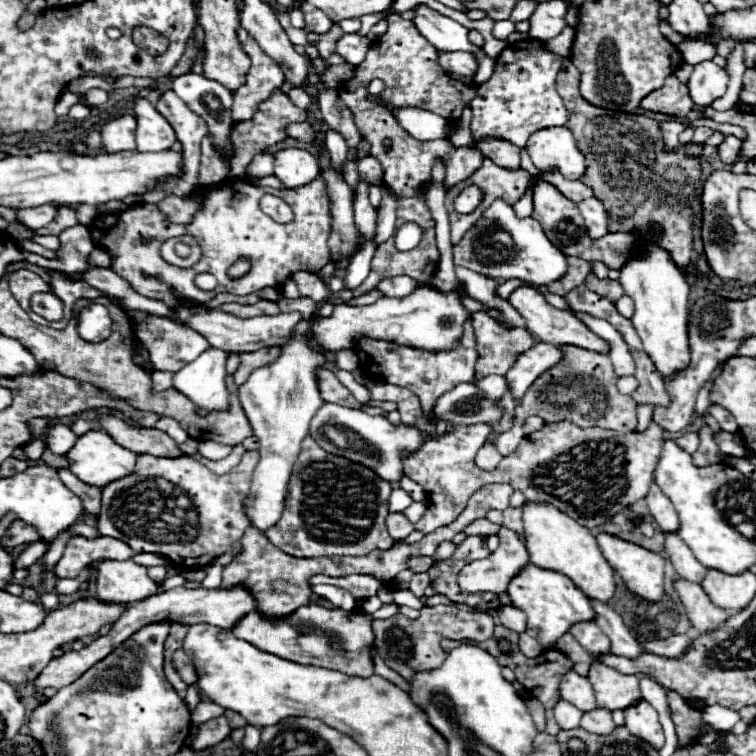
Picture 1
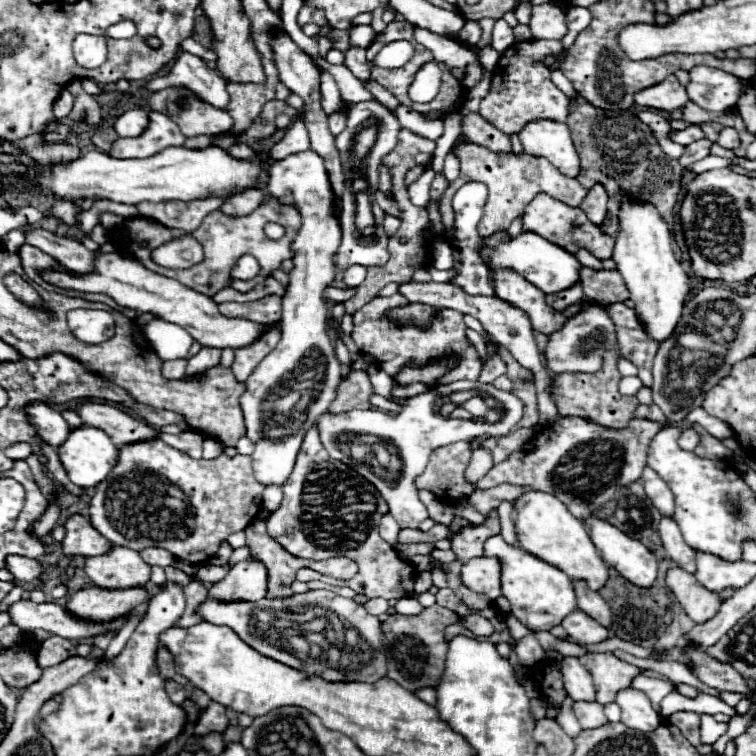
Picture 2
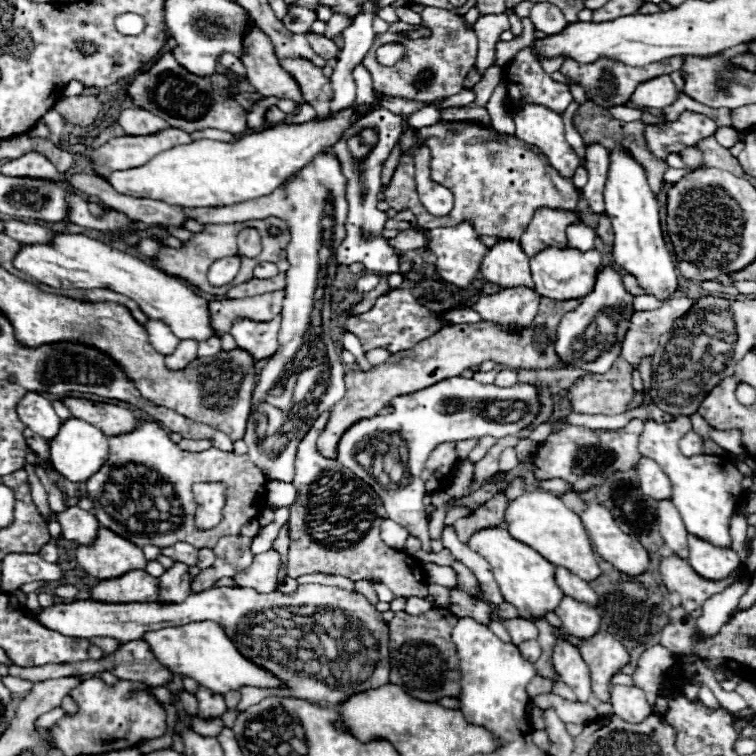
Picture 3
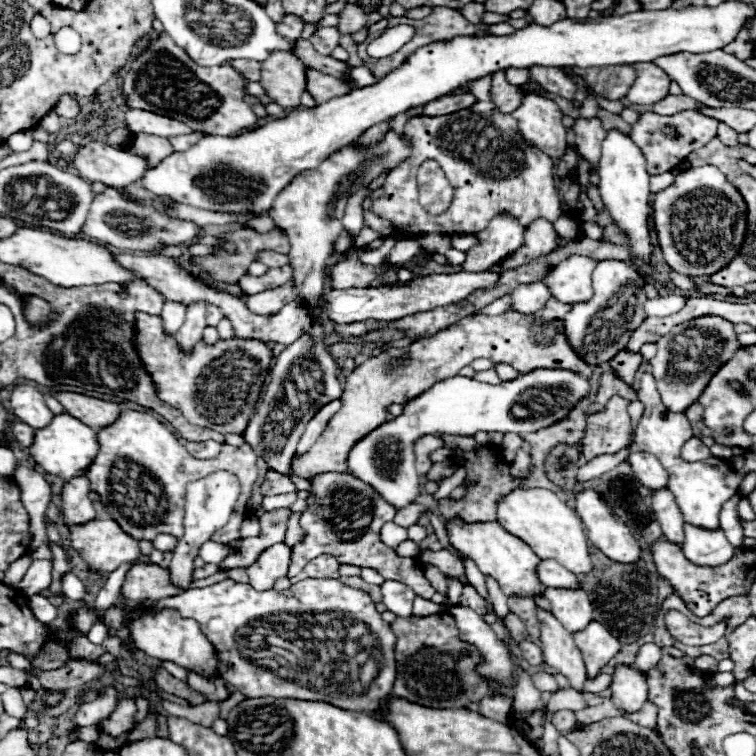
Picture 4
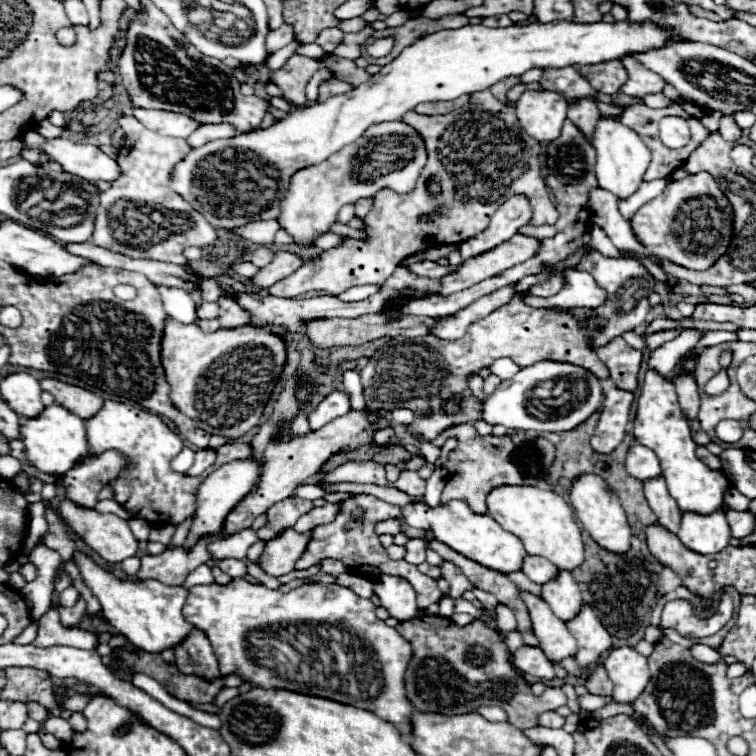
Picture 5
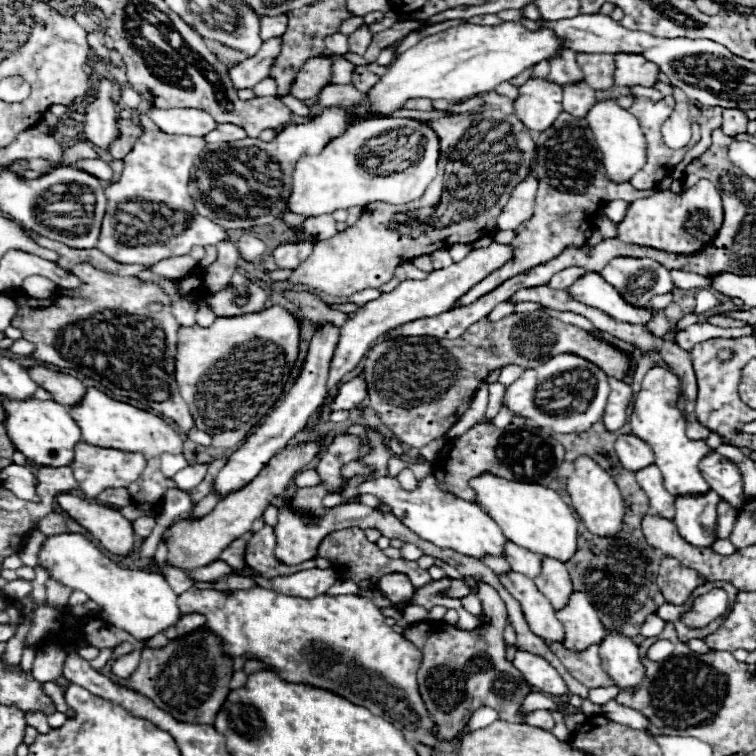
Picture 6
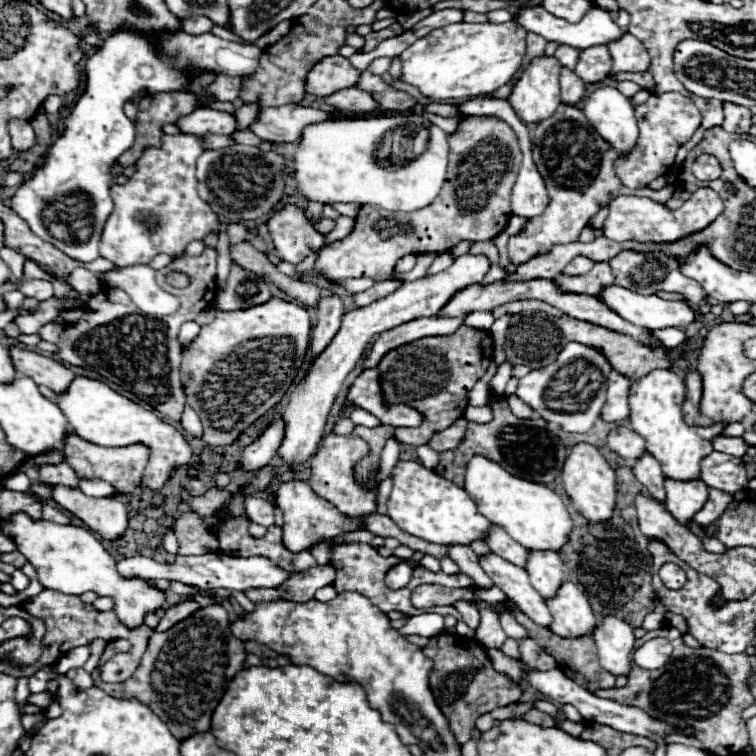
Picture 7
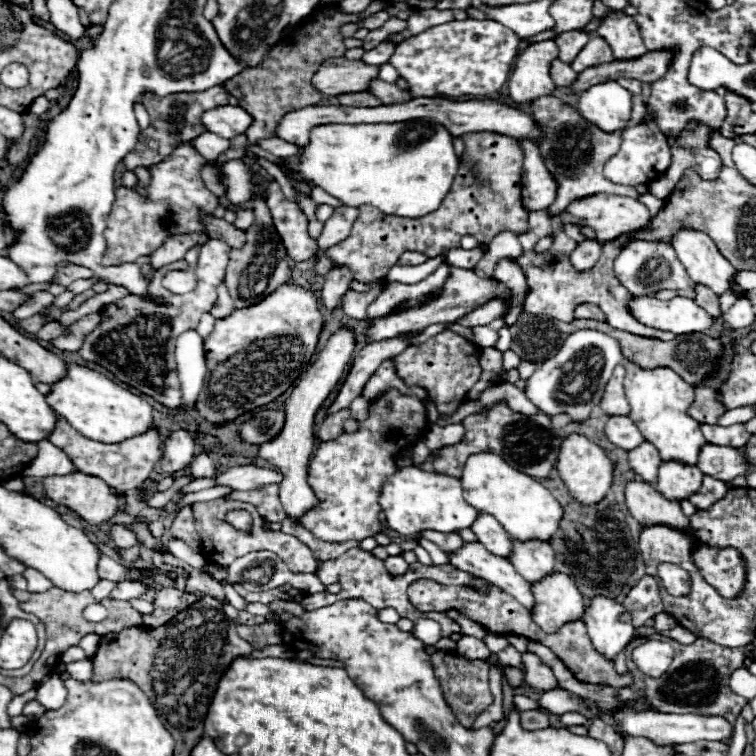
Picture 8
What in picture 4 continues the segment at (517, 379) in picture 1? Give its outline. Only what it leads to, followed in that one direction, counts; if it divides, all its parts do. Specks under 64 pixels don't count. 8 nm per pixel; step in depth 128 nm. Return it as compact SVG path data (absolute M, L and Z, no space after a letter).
M602 260L594 268L594 296L588 302L576 304L564 320L566 338L572 342L572 350L584 358L590 366L606 366L620 350L624 350L628 338L646 318L642 304L646 296L642 290L642 278L636 270L628 268L620 260Z

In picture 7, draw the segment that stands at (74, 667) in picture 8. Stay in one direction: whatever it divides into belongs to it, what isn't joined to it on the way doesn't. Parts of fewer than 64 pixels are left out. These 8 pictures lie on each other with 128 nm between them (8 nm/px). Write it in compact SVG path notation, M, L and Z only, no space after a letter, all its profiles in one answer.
M72 668L68 670L68 678L80 686L80 688L92 688L92 676L84 668Z

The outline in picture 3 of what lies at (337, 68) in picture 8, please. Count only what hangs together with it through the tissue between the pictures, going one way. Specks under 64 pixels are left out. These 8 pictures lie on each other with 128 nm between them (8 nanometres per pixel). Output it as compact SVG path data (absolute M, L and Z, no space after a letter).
M250 22L246 28L244 48L246 52L240 56L240 60L246 68L246 80L260 94L302 102L298 84L282 70L278 58L274 56L272 42L254 22Z

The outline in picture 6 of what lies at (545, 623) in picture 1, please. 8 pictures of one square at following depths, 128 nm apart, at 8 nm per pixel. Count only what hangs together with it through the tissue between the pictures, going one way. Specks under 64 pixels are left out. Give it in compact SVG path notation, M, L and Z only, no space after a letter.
M426 476L424 480L420 480L414 492L402 490L396 478L378 478L372 482L364 482L362 486L366 486L364 490L368 494L374 494L376 498L382 498L386 504L390 504L392 514L400 518L402 524L406 524L414 534L432 542L434 546L452 548L460 554L466 554L478 560L482 560L488 554L504 556L504 544L508 538L504 536L500 526L478 504L472 504L462 498L456 498L454 494L442 492L434 476Z

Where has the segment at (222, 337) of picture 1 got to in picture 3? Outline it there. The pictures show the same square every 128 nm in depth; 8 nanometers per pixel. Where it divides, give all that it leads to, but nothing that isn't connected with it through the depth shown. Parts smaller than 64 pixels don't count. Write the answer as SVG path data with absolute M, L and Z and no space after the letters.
M56 234L54 244L26 244L22 252L14 258L14 266L38 282L44 282L52 288L64 290L92 290L92 288L110 288L118 294L134 298L140 310L148 318L166 322L178 338L190 338L196 342L208 340L218 332L210 324L208 300L192 292L182 282L168 278L164 272L148 266L136 256L118 252L108 244L92 240L84 234Z

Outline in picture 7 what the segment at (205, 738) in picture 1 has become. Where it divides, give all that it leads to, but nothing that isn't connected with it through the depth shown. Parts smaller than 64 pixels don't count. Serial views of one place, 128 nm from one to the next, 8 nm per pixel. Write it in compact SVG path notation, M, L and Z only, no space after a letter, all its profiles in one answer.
M178 602L176 606L170 606L164 610L164 616L160 618L160 624L156 628L156 632L166 632L170 626L174 626L176 622L188 618L190 614L194 614L196 610L200 610L198 602Z

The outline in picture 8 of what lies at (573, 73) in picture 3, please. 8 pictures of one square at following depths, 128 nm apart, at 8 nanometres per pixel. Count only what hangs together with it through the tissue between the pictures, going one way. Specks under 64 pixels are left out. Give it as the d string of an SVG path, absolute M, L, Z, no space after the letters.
M594 36L594 38L590 38L588 46L584 46L584 50L580 50L580 54L574 58L574 62L570 66L572 66L572 70L582 72L584 68L598 66L598 64L612 62L612 60L614 60L614 56L612 56L612 50L606 44L606 40L600 36Z

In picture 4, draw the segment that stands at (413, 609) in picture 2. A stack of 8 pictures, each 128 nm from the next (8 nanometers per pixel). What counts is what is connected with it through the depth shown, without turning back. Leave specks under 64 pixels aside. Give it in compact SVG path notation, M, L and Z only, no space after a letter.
M422 596L416 598L412 614L416 614L416 616L426 616L426 614L436 614L436 612L440 612L440 606L438 606L436 602L426 600L426 598L422 598Z

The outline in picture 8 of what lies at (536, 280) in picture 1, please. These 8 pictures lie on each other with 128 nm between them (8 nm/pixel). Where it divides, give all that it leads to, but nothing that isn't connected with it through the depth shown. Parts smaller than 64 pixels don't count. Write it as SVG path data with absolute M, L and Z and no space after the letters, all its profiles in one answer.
M636 296L628 306L630 314L638 322L674 334L704 332L712 326L712 316L706 314L706 310L702 310L694 300L682 296L676 296L668 302L654 296Z

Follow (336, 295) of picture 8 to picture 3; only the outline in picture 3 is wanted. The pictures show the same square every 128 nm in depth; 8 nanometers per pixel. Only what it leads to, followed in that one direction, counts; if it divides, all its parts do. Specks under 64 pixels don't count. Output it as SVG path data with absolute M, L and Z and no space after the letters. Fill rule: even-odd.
M194 484L192 486L194 498L198 502L196 508L196 526L206 530L206 528L214 528L220 522L220 514L222 508L226 504L226 486L224 484ZM176 562L168 572L160 576L158 602L160 604L184 602L184 598L188 598L190 594L190 584L192 584L192 576L188 574L188 566L182 562Z

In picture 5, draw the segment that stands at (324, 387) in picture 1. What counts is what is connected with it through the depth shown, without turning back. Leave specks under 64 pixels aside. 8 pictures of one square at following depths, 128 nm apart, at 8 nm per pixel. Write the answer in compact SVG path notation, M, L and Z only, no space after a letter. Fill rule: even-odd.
M516 294L508 306L494 310L488 318L474 322L464 338L444 342L436 336L424 338L392 338L384 346L370 356L368 364L360 370L362 378L362 394L368 408L392 412L394 408L410 408L416 418L414 424L408 426L410 434L422 434L426 440L432 440L454 424L476 422L480 418L480 402L472 396L466 386L466 376L478 372L484 366L490 366L498 358L510 358L520 368L526 368L540 360L552 362L572 362L576 366L584 366L592 370L596 378L608 378L608 368L598 360L596 352L590 350L586 336L578 322L560 308L532 308L522 302L522 296ZM450 394L464 396L464 410L454 416L446 416L440 412L440 402ZM426 408L434 408L430 418L422 418ZM348 412L340 418L334 418L332 422L328 422L326 426L322 426L320 430L306 434L306 436L298 436L296 440L292 440L290 444L268 444L264 456L266 456L266 464L262 470L262 482L258 486L258 490L254 494L248 494L238 506L236 510L232 510L232 514L228 514L228 520L224 522L224 528L228 530L228 534L236 534L240 530L250 528L250 524L254 522L256 516L266 514L266 510L288 498L296 486L306 484L306 478L314 478L316 474L322 472L322 466L338 452L352 452L358 448L364 448L370 444L372 434L376 430L374 428L366 428L366 416L362 412Z

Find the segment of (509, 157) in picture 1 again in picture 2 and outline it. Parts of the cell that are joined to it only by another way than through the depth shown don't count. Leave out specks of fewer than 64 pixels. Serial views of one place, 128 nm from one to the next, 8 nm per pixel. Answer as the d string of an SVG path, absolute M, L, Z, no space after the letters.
M468 114L462 118L462 132L472 144L480 144L498 154L512 152L510 138L500 130L492 128L480 114Z

